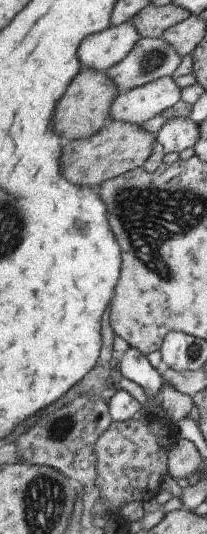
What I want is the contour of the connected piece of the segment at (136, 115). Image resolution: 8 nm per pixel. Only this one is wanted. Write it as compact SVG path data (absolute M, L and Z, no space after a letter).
M164 77L147 85L125 91L115 98L109 114L111 121L144 126L181 101L181 88L174 77Z

